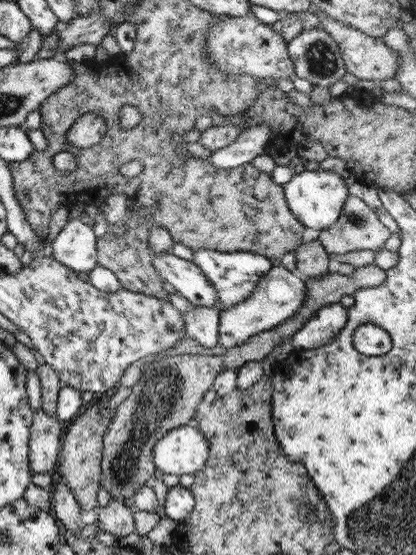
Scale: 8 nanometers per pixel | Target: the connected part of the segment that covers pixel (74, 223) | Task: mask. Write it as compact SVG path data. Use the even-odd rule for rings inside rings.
M80 217L68 218L62 230L53 238L52 259L77 272L90 272L97 265L96 237L92 225L80 221Z

